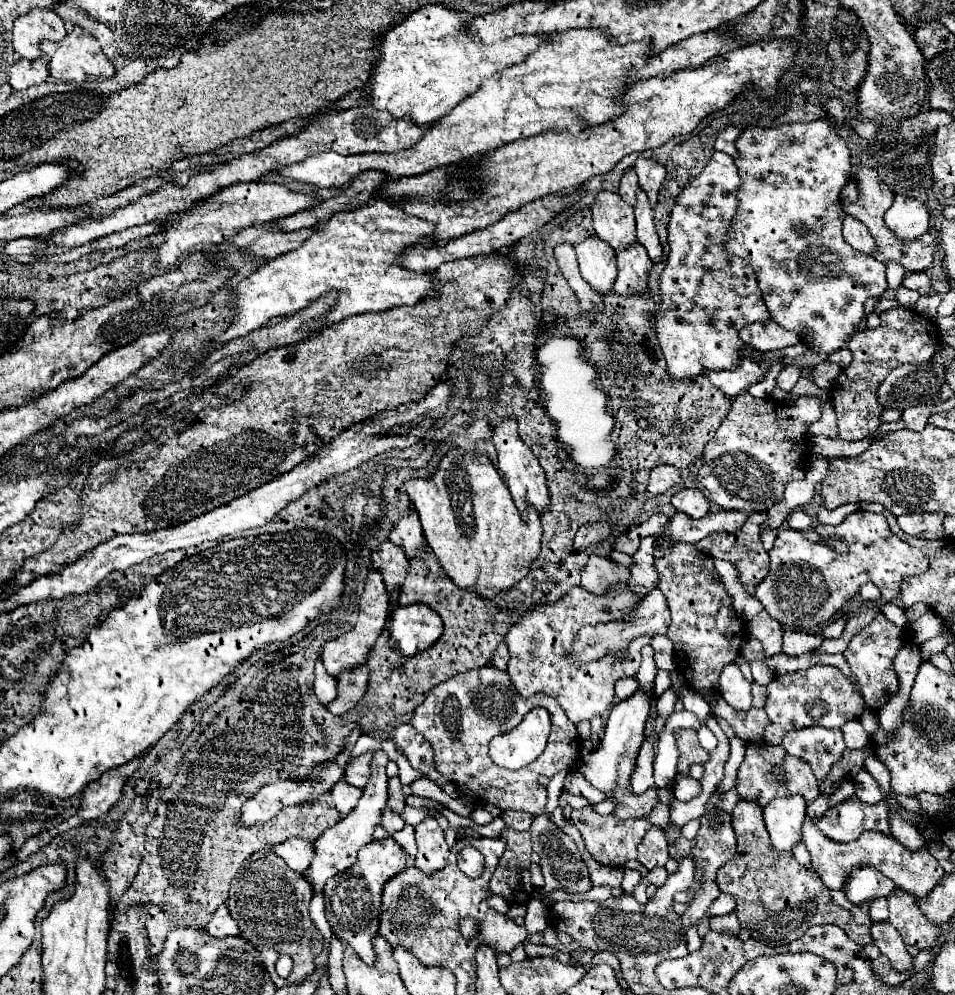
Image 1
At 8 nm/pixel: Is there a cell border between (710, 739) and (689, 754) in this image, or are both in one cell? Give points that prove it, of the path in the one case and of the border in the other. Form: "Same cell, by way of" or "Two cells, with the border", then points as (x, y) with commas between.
Two cells, with the border (697, 730), (697, 735), (701, 746), (703, 747), (703, 749), (706, 749), (709, 752)

